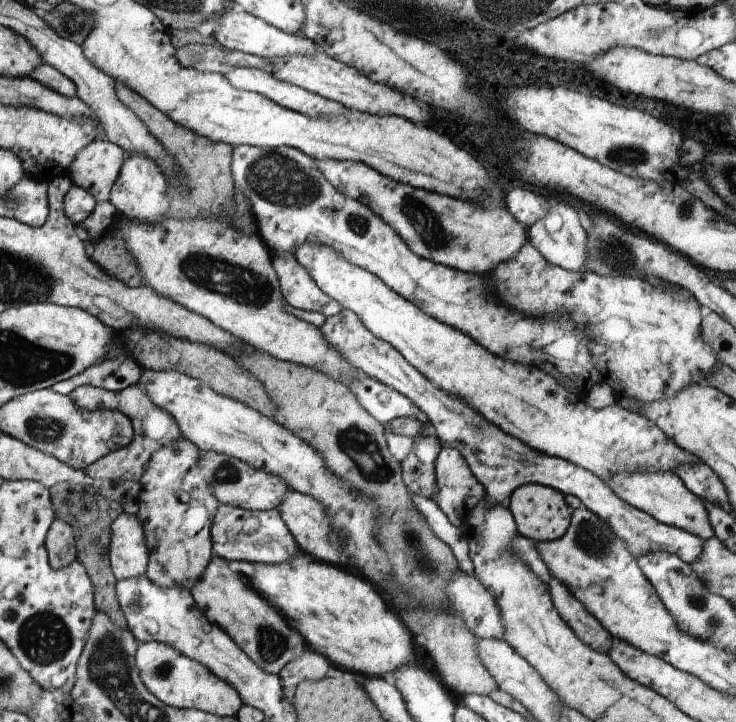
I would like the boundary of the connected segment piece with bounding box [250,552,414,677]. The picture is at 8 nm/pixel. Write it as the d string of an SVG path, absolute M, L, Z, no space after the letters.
M304 552L296 554L288 562L254 562L252 566L255 574L250 576L250 582L254 584L254 590L258 590L258 594L264 594L264 598L268 598L270 604L274 602L274 606L286 616L289 625L297 630L302 638L306 638L311 650L318 654L326 654L326 658L330 659L337 671L346 670L362 676L387 677L400 666L408 664L414 656L414 640L410 630L404 626L400 616L392 608L388 608L384 598L378 596L376 586L362 580L360 576L344 572L334 564L324 564L312 559Z

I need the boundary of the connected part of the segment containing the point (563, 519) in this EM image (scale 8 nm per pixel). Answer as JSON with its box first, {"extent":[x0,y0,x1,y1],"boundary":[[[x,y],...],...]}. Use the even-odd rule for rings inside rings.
{"extent":[507,485,572,542],"boundary":[[[522,485],[508,499],[507,505],[517,521],[519,534],[537,542],[564,537],[572,521],[572,509],[565,501],[565,495],[546,485]]]}

